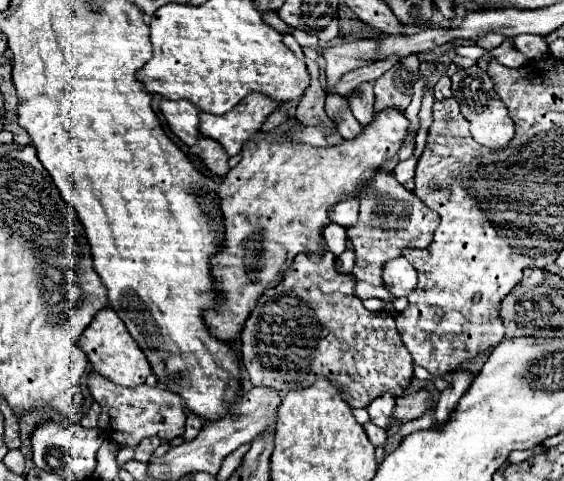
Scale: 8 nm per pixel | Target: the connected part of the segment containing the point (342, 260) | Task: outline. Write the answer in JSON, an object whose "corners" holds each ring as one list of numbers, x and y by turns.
{"corners":[[352,250,342,252,336,258,336,270,340,270,340,274,352,274,352,262,356,260,356,256,352,254]]}

